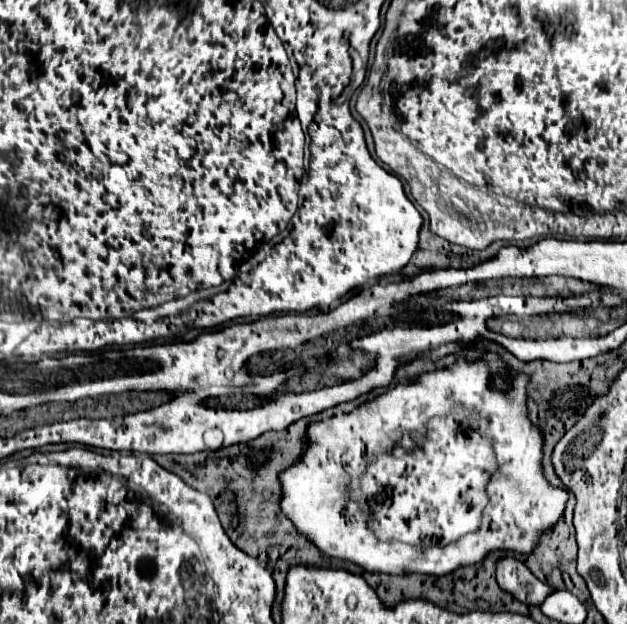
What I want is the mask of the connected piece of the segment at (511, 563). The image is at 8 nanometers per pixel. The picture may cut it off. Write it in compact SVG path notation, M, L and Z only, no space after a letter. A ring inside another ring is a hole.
M502 558L496 562L498 586L512 594L516 600L532 606L540 606L553 588L536 580L530 570L516 558Z

